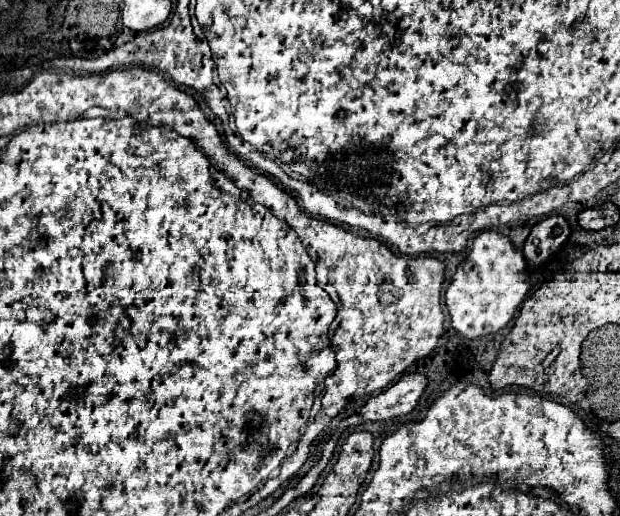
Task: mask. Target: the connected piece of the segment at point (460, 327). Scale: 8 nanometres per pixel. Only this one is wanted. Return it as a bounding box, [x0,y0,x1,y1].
[445,229,529,339]

